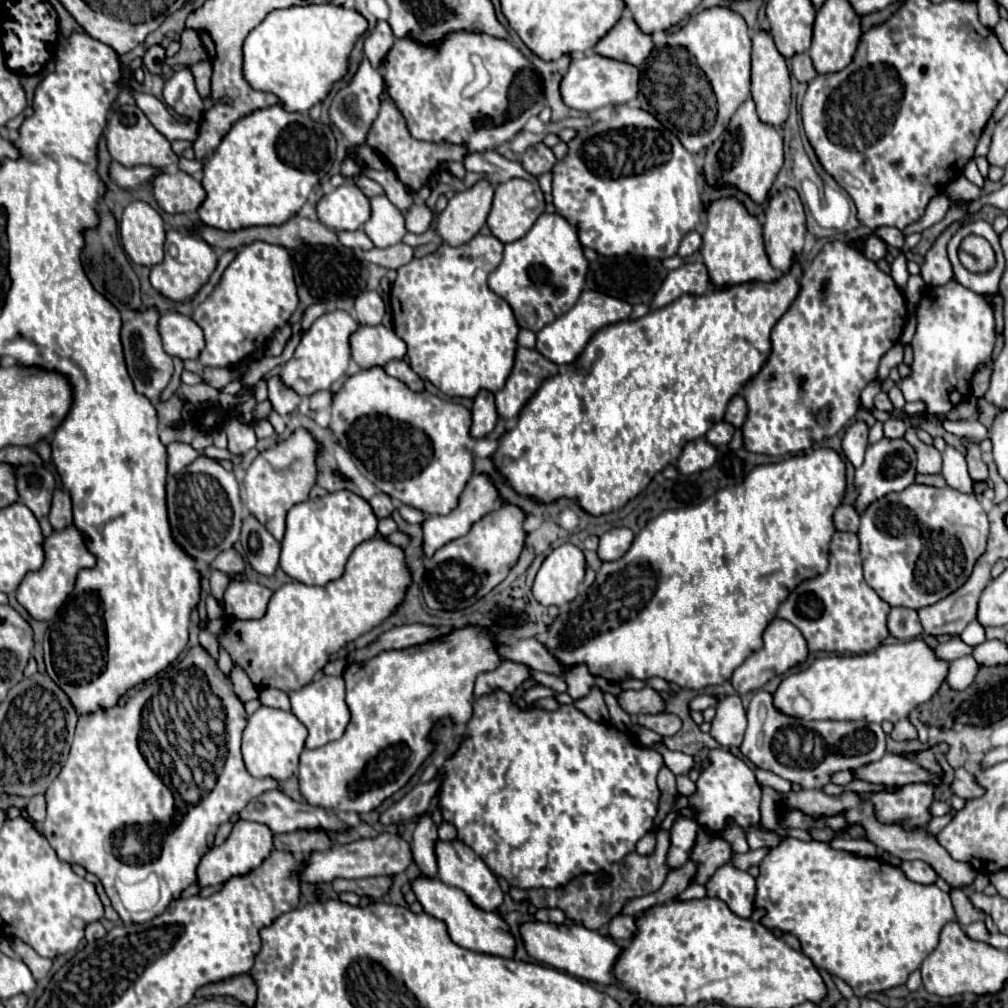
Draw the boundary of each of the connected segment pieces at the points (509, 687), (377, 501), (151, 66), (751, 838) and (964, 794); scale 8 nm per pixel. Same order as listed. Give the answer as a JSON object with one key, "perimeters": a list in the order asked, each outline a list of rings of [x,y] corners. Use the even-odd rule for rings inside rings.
{"perimeters":[[[[505,660],[495,670],[489,670],[477,676],[475,698],[483,696],[485,692],[491,692],[493,688],[503,688],[505,692],[513,694],[515,688],[519,688],[527,678],[529,678],[529,668],[525,668],[523,664],[513,664]]],[[[377,492],[377,494],[369,500],[369,504],[371,504],[371,508],[373,508],[373,512],[375,512],[377,518],[387,518],[387,516],[391,516],[391,512],[395,510],[393,500],[391,500],[389,496],[385,496],[385,492]]],[[[157,44],[157,46],[151,46],[151,48],[145,52],[145,56],[143,56],[143,64],[145,64],[147,70],[153,72],[153,74],[159,74],[159,72],[161,72],[163,60],[165,60],[165,48],[161,48],[159,44]]],[[[749,826],[747,830],[749,830],[749,832],[747,832],[747,842],[749,842],[751,850],[763,848],[763,846],[773,846],[773,844],[777,844],[777,840],[781,840],[779,834],[763,832],[763,830],[759,830],[757,826]]],[[[955,768],[955,778],[949,784],[951,792],[957,794],[959,798],[973,798],[973,796],[981,796],[981,792],[985,792],[975,780],[973,776],[969,776],[969,772],[965,768]]]]}

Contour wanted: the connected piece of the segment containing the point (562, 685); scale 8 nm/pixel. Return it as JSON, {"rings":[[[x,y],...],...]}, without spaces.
{"rings":[[[531,670],[531,676],[537,683],[551,688],[556,693],[564,693],[567,691],[566,683],[559,677],[544,672]]]}

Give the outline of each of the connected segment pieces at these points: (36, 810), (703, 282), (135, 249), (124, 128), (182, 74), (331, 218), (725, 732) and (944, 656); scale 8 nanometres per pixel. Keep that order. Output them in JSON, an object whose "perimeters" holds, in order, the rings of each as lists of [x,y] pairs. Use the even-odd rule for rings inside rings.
{"perimeters":[[[[37,794],[33,796],[27,806],[25,806],[27,814],[35,820],[35,822],[43,822],[45,820],[45,796],[43,794]]],[[[701,262],[695,264],[683,264],[677,270],[671,270],[661,284],[659,292],[651,300],[651,310],[663,308],[665,304],[671,304],[683,294],[691,296],[703,296],[709,292],[709,276],[707,268]]],[[[131,202],[123,210],[123,220],[119,226],[121,244],[129,258],[141,266],[153,266],[161,262],[165,226],[157,210],[147,202]]],[[[119,106],[109,116],[107,148],[109,148],[111,158],[127,168],[137,166],[137,164],[157,164],[161,168],[167,168],[171,164],[177,164],[179,160],[177,154],[171,150],[171,142],[153,128],[153,124],[137,106]]],[[[189,68],[177,70],[163,88],[163,98],[169,108],[177,114],[187,116],[189,120],[201,120],[203,114],[203,100],[195,90],[195,80]]],[[[343,184],[319,200],[317,216],[337,232],[359,230],[371,216],[369,198],[355,184]]],[[[727,696],[717,704],[717,716],[711,722],[711,736],[725,748],[739,748],[747,728],[745,708],[739,696]]],[[[951,638],[949,642],[943,642],[943,644],[933,646],[935,658],[945,660],[945,662],[953,662],[955,658],[961,658],[961,656],[965,656],[965,654],[971,654],[971,650],[973,650],[973,648],[969,648],[967,644],[963,644],[959,638]]]]}

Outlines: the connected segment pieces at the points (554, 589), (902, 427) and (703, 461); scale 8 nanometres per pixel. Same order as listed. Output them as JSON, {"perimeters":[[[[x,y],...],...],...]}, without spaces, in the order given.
{"perimeters":[[[[561,544],[541,564],[533,596],[543,606],[561,606],[577,596],[577,584],[585,576],[585,556],[573,544]]],[[[887,420],[885,422],[885,438],[903,438],[907,430],[907,424],[901,420]]],[[[697,438],[697,440],[691,440],[683,446],[683,452],[677,460],[677,470],[681,474],[689,476],[689,474],[711,468],[715,464],[715,460],[717,460],[715,446],[707,444],[705,438]]]]}

